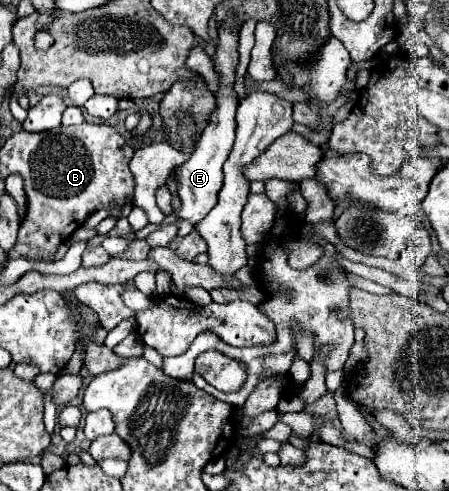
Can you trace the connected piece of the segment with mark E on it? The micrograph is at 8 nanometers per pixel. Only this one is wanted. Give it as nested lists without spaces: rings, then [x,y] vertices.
[[[228,18],[224,26],[220,26],[218,30],[220,46],[216,50],[216,64],[220,70],[220,92],[216,96],[216,110],[212,112],[212,120],[208,128],[202,132],[192,156],[182,166],[176,168],[178,196],[182,200],[182,206],[176,212],[176,216],[182,220],[188,220],[190,224],[198,224],[216,206],[218,192],[224,182],[222,164],[226,162],[228,152],[232,150],[232,144],[234,144],[234,130],[236,130],[234,116],[236,116],[236,106],[238,106],[238,96],[234,92],[234,70],[238,64],[238,30],[234,30],[234,26],[236,26],[236,20]]]

